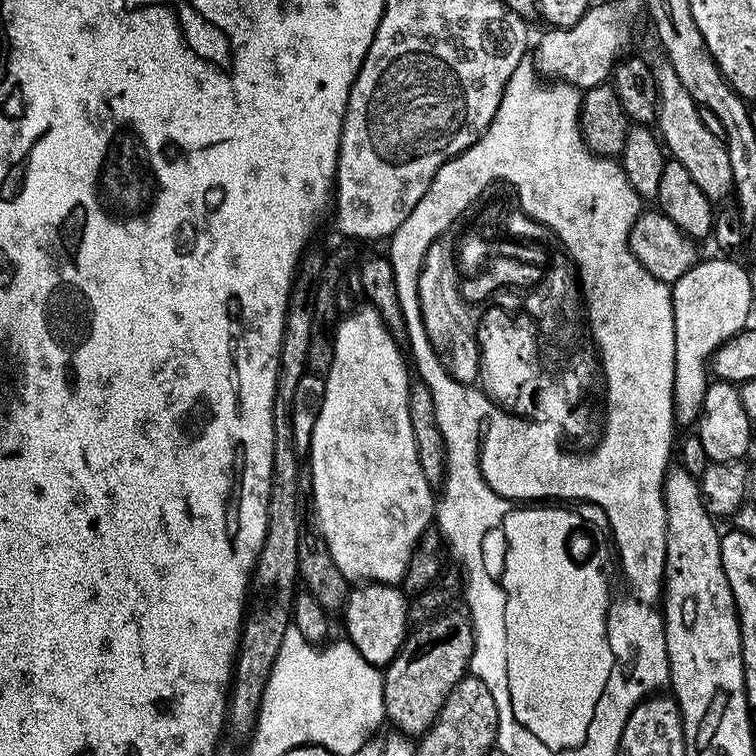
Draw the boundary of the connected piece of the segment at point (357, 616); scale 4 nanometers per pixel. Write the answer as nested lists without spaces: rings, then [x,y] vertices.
[[[364,582],[349,591],[342,611],[346,626],[346,640],[357,648],[357,657],[377,666],[391,664],[397,652],[404,646],[404,638],[410,631],[408,617],[409,597],[404,597],[403,587],[394,584]]]

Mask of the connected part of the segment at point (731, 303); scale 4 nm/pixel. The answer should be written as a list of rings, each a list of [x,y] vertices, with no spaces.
[[[720,258],[724,260],[704,260],[701,259],[690,270],[686,270],[686,274],[682,274],[682,278],[678,278],[675,284],[671,285],[672,289],[672,309],[674,310],[674,350],[676,351],[676,361],[674,362],[674,414],[676,415],[676,424],[695,425],[700,419],[700,411],[704,405],[706,398],[706,390],[710,383],[710,361],[712,353],[716,352],[731,336],[737,336],[743,332],[749,323],[748,315],[752,312],[752,280],[748,277],[748,272],[740,264],[735,264],[732,258]]]

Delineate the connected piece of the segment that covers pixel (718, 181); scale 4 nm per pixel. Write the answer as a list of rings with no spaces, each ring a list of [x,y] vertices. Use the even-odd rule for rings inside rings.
[[[661,62],[654,68],[657,100],[655,127],[658,135],[671,159],[682,162],[686,171],[698,186],[708,195],[709,200],[720,202],[724,195],[733,191],[733,183],[730,168],[730,157],[725,148],[725,141],[719,136],[710,134],[706,130],[700,117],[701,106],[696,104],[694,98],[686,92],[678,76],[667,62]]]

